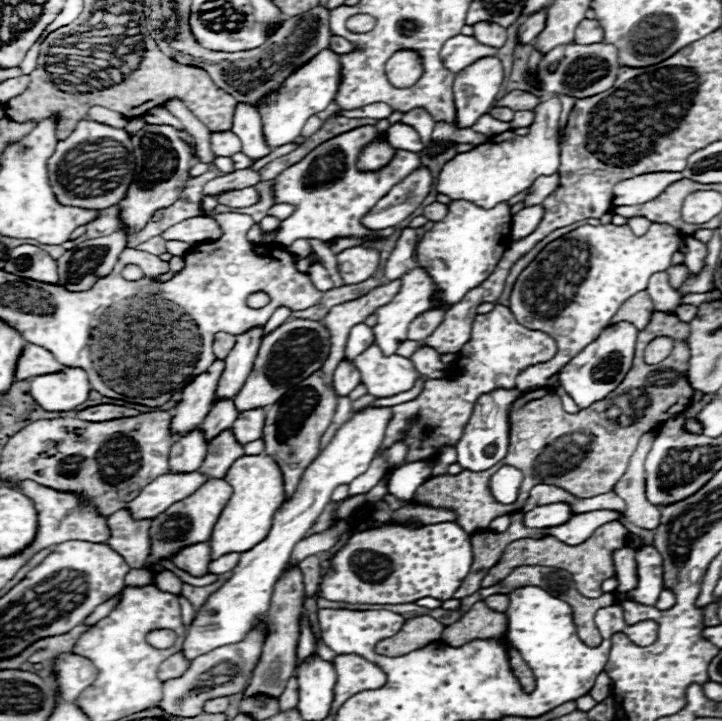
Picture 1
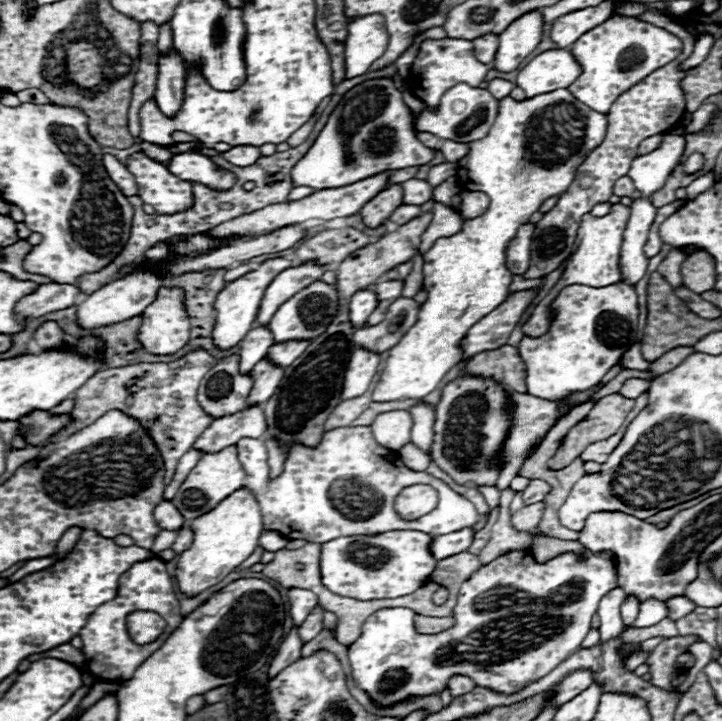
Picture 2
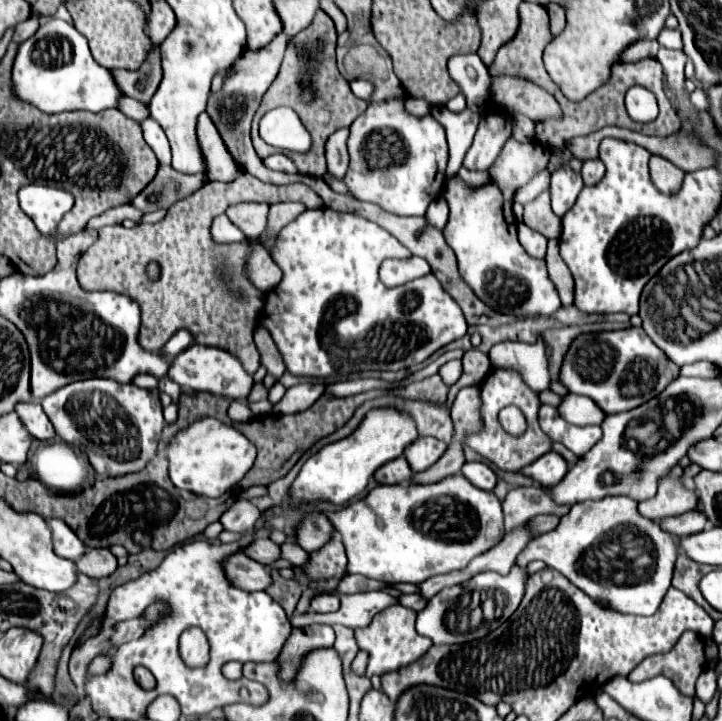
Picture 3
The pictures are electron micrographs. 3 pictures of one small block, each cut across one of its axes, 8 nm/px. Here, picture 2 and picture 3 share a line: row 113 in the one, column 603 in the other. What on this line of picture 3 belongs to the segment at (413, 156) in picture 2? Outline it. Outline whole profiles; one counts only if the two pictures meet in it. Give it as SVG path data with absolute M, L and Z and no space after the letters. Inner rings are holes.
M632 326L626 330L578 336L564 358L560 380L572 394L592 398L606 414L618 414L658 396L676 376L678 366L650 342L642 328Z

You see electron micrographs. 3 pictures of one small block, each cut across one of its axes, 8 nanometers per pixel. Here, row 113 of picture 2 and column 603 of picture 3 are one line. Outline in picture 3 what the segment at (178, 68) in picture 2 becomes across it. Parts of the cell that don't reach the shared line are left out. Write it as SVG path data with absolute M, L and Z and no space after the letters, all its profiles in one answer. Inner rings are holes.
M596 158L596 160L586 160L580 174L582 174L582 178L584 178L584 184L586 184L586 186L592 186L592 184L596 184L596 182L600 182L600 180L604 178L606 166L604 166L604 162L602 162L600 158Z

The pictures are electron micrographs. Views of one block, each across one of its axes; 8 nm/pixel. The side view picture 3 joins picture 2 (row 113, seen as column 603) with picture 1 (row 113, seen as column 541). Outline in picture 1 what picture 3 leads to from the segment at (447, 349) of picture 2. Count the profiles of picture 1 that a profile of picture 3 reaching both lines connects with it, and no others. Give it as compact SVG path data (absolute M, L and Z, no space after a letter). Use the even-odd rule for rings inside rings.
M550 98L536 108L536 120L530 126L528 136L516 136L502 132L488 138L484 144L470 152L456 154L444 164L436 180L436 190L446 194L450 200L470 200L482 208L494 208L500 202L510 200L518 192L532 186L538 176L550 176L560 166L560 144L558 144L558 120L562 104L558 98Z

